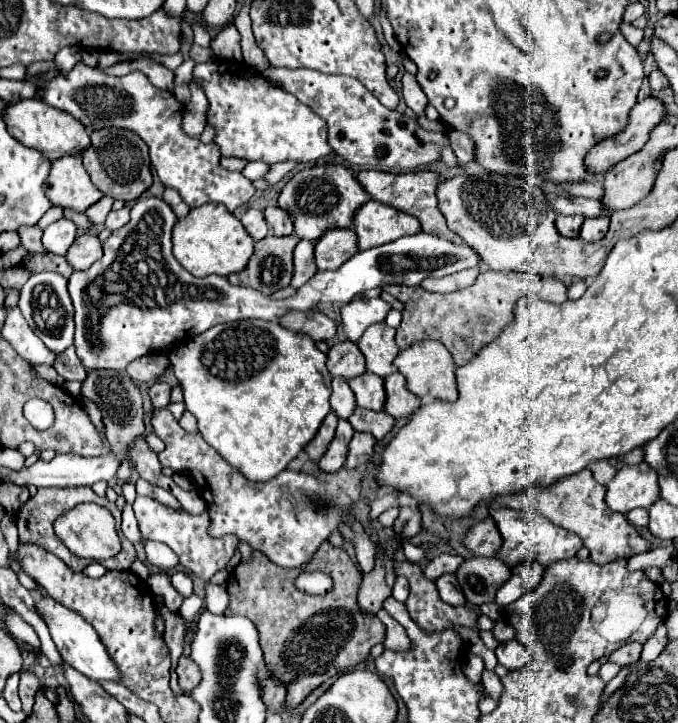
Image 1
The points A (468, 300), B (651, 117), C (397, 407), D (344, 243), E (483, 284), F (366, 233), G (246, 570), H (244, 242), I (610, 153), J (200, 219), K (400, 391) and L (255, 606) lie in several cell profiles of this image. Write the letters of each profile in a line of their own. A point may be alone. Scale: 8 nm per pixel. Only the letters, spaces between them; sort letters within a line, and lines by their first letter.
A E
B I
C K
D
F
G L
H J

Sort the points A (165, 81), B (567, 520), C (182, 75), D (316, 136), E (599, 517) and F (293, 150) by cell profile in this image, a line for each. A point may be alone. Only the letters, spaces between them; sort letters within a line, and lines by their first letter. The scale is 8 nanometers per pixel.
A
B E
C
D F

